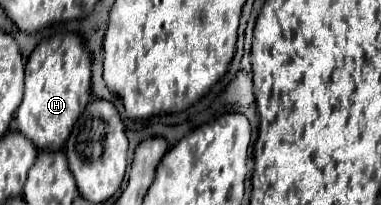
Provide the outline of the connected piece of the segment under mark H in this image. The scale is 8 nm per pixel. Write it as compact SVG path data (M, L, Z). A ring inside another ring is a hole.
M76 33L44 39L30 53L26 63L24 99L16 111L16 127L38 149L58 149L68 139L74 121L90 101L90 65L92 55Z

